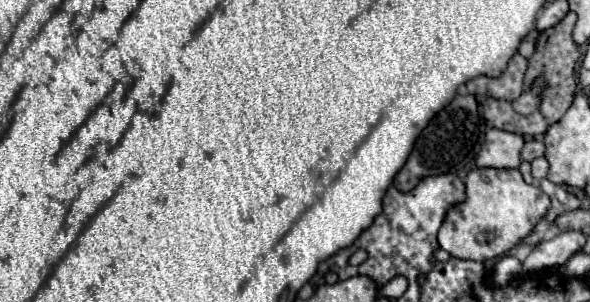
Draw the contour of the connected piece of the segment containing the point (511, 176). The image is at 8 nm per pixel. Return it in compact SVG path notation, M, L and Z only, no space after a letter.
M474 169L466 177L466 199L448 209L438 245L458 259L486 261L518 245L548 211L548 195L524 183L518 169Z

